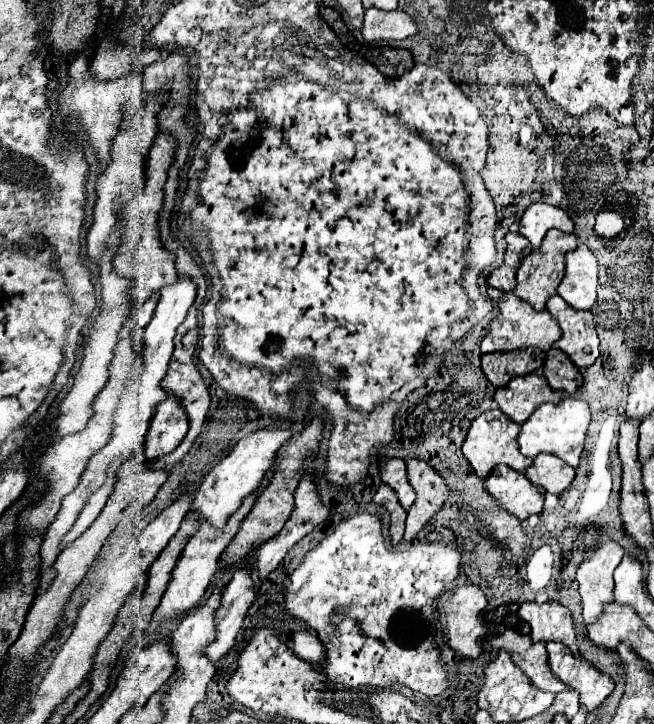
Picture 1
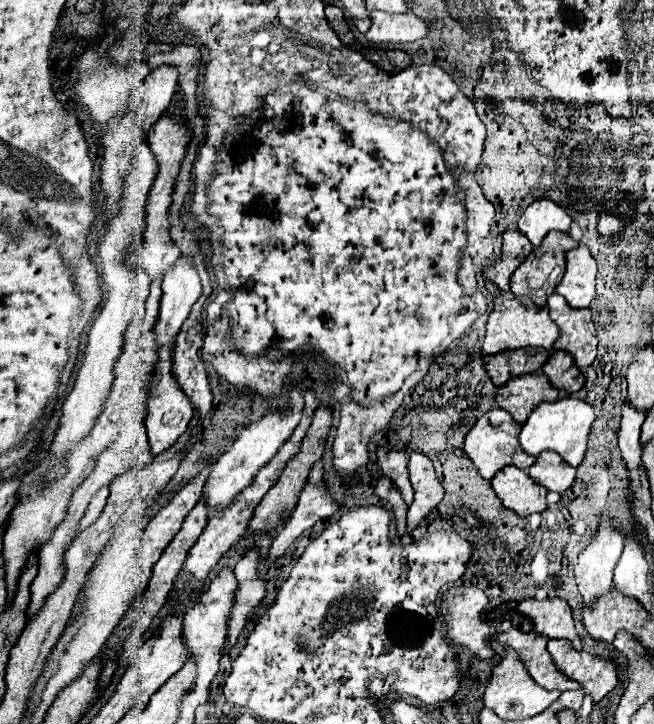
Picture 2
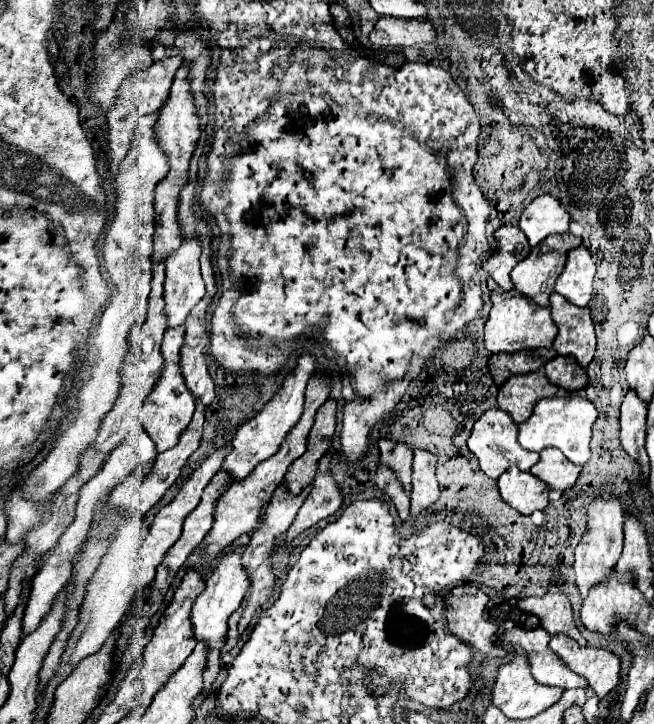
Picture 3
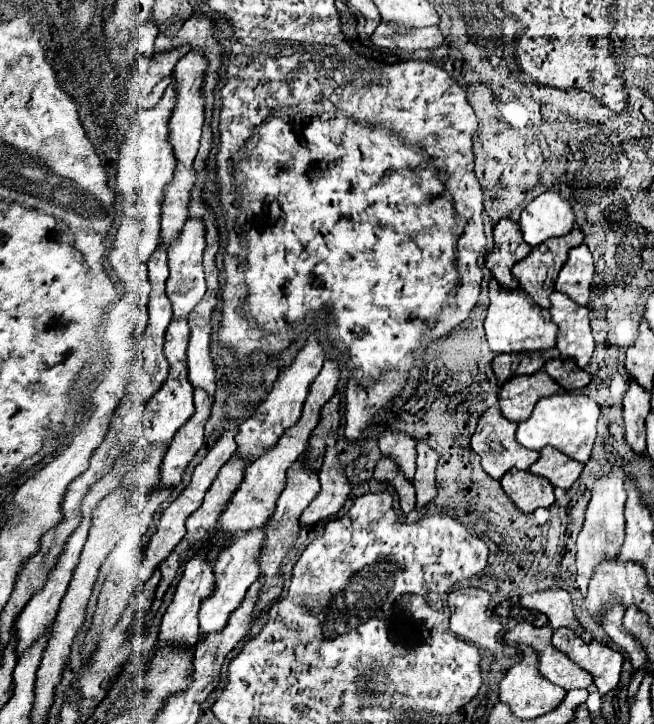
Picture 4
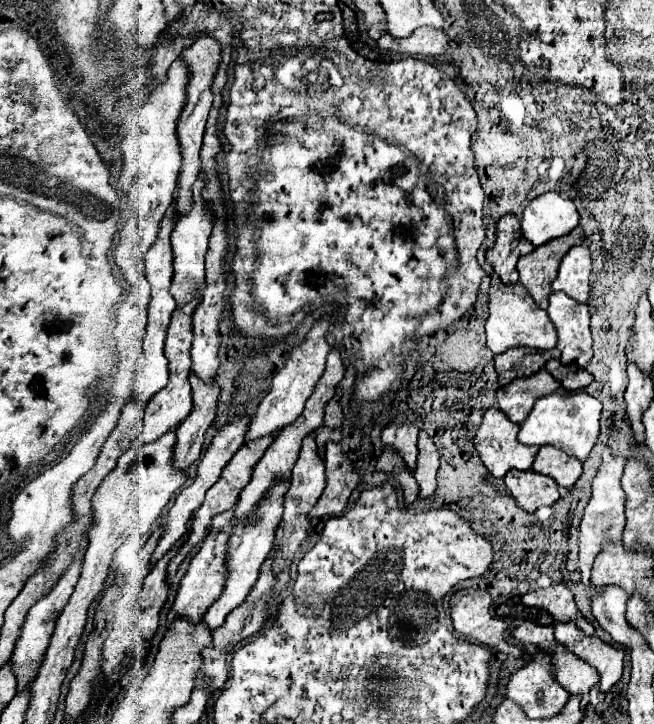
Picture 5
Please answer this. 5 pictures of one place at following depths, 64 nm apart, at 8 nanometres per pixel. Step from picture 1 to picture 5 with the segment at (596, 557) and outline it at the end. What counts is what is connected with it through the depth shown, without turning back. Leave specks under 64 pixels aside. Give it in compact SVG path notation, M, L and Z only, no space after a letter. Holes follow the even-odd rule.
M616 456L606 466L600 468L596 478L592 480L592 498L584 510L584 518L580 524L580 554L578 564L582 572L582 584L584 588L590 588L590 570L596 560L596 556L602 552L602 544L608 542L620 542L624 532L624 490L620 488L622 472L624 472L626 460Z

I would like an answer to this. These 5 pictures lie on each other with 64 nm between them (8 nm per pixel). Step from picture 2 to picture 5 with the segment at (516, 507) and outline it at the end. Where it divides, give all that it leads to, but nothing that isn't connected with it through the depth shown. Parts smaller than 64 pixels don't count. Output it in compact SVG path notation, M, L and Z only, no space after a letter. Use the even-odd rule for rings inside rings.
M510 470L504 476L504 484L518 506L526 512L536 512L540 506L552 506L560 498L556 482L532 470Z

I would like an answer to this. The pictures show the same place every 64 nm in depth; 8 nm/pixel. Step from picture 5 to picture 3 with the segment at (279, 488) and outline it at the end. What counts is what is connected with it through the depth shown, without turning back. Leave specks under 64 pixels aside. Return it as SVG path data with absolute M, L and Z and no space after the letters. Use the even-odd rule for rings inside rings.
M238 548L234 554L228 554L222 558L222 562L214 568L212 576L206 580L206 588L204 588L204 594L200 594L196 598L196 602L192 604L192 612L190 612L190 620L192 620L192 628L194 628L194 636L196 636L196 642L204 642L208 646L208 656L206 656L206 668L202 672L202 678L204 678L204 688L202 692L194 698L192 702L192 708L198 708L204 698L208 696L210 692L210 686L212 682L216 680L218 672L220 672L220 650L224 646L224 640L226 640L226 632L228 632L228 618L234 610L238 610L246 590L248 590L248 576L244 574L242 570L242 562L240 562L240 554L242 554L242 548Z

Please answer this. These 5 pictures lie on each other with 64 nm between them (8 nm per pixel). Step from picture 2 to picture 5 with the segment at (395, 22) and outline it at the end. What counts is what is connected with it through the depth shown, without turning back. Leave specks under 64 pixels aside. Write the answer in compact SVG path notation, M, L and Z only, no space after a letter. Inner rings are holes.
M418 28L408 38L394 38L394 36L390 36L390 32L384 32L376 44L384 50L400 52L400 54L408 54L408 56L416 56L416 54L438 56L446 50L448 36L436 28Z

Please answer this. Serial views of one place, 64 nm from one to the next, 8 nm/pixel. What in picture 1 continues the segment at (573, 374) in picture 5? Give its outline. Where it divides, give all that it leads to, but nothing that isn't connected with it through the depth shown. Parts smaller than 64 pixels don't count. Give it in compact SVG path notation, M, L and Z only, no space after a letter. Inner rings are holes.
M556 348L546 352L544 360L544 376L552 390L564 390L574 394L582 386L580 370L568 360L568 356Z

